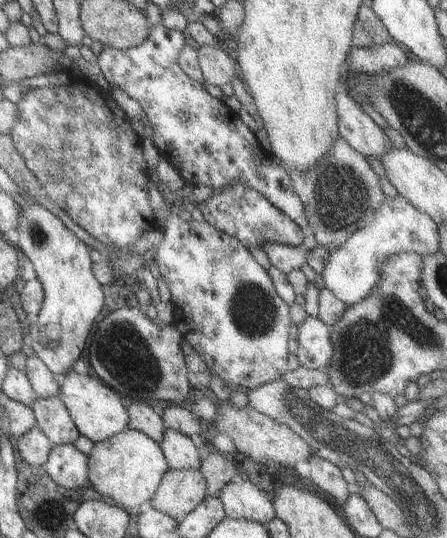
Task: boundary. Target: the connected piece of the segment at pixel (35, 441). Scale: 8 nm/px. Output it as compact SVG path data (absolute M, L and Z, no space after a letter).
M36 426L23 433L17 443L22 459L35 467L45 463L54 447L48 436Z

